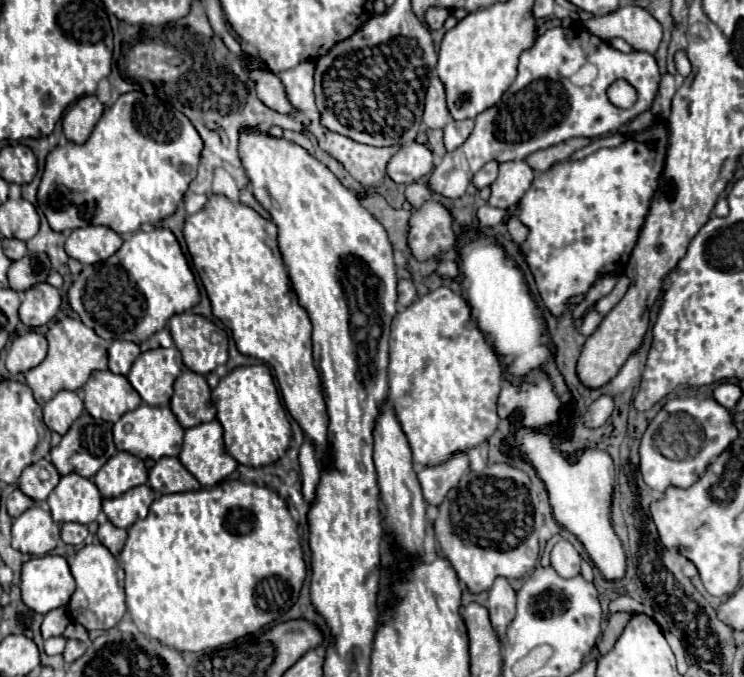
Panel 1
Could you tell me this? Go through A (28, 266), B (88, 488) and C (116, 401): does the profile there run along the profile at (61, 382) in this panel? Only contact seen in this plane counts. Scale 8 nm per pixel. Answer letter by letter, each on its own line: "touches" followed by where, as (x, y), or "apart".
A: apart
B: apart
C: touches (90, 375)

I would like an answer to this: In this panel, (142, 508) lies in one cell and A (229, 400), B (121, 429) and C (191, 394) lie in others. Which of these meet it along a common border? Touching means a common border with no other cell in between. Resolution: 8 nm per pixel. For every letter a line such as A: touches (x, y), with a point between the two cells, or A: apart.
A: apart
B: apart
C: apart

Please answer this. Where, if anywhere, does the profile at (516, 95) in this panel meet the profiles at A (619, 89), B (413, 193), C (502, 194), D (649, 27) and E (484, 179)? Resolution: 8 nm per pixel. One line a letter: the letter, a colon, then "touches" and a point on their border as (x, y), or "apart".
A: touches (627, 83)
B: touches (430, 191)
C: touches (512, 161)
D: touches (594, 35)
E: touches (483, 165)

